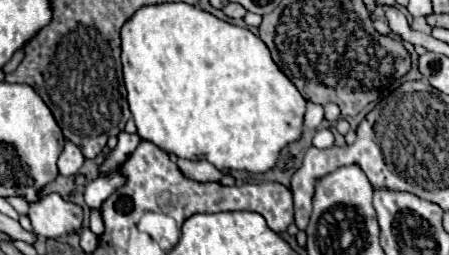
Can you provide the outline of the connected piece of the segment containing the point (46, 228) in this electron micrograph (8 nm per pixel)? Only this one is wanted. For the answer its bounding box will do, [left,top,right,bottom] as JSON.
[29,193,83,239]

